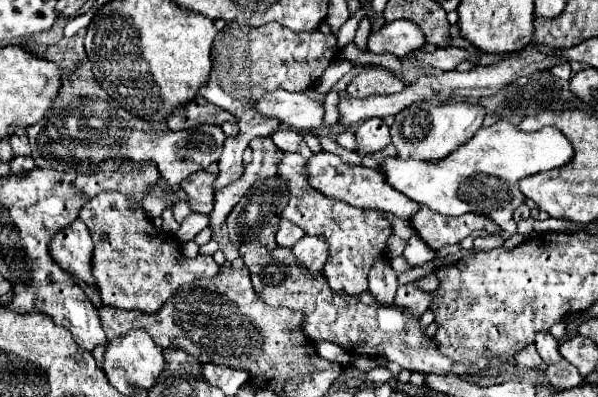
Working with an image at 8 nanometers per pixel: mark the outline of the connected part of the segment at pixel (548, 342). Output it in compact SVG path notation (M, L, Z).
M537 335L535 345L537 345L537 353L541 355L545 365L555 365L563 359L559 353L559 343L553 335Z

